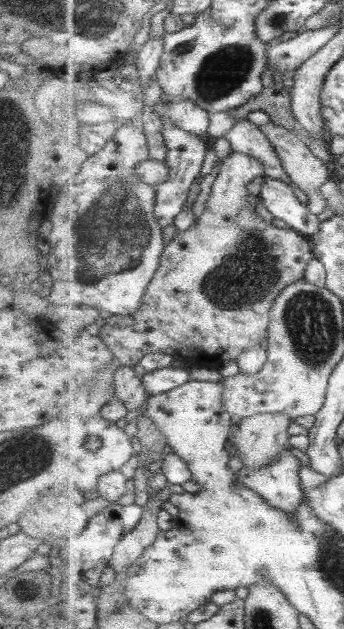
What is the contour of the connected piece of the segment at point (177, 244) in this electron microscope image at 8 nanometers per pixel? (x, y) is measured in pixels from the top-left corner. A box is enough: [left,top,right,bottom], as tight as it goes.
[95,151,315,369]

